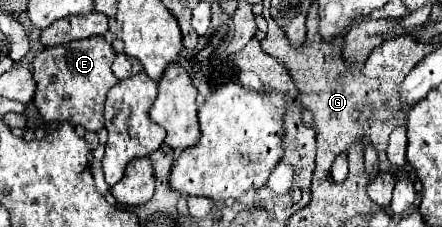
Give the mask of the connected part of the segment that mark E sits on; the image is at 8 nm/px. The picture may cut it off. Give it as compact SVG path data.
M103 37L71 41L67 45L45 47L33 61L33 77L37 91L33 97L45 121L69 121L87 131L103 129L103 103L107 91L119 81L111 71L115 51Z

